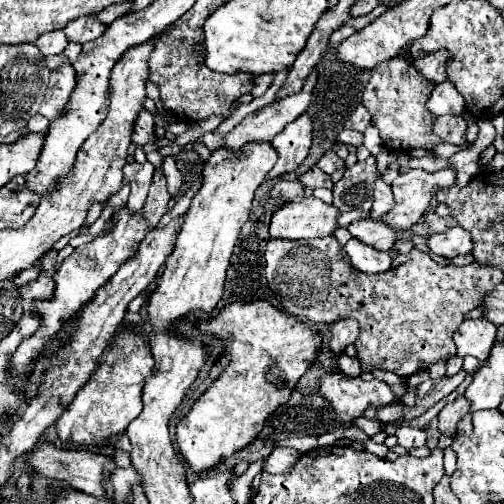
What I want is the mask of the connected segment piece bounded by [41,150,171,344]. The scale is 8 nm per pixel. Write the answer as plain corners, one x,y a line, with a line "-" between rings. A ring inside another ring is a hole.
157,150
148,153
147,161
155,166
155,174
153,174
153,182
149,188
149,196
147,202
141,210
131,212
127,208
117,210
111,218
111,226
107,228
105,234
97,236
95,240
81,244
73,250
71,256
67,256
61,264
61,268
57,270
57,296
53,296
53,300
41,304
41,316
45,316
45,328
41,328
41,336
49,336
49,340
45,340
45,344
49,344
57,332
61,330
61,324
71,320
77,312
77,308
81,308
81,304
87,304
93,298
93,292
105,284
105,280
109,280
109,276
113,276
119,266
129,260
135,252
139,242
145,238
145,234
149,230
153,230
157,226
157,222
161,220
161,216
167,212
167,202
169,202
169,192
165,186
165,174
163,174
162,163
163,158

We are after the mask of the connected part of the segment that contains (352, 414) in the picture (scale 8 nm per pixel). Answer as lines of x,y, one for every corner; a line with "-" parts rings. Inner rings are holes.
325,372
319,380
319,392
327,402
331,402
335,420
343,428
349,428
367,408
381,408
397,400
385,382
365,382
343,372

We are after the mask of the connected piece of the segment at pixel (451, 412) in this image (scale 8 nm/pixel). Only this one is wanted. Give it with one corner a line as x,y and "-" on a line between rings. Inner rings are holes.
459,396
459,398
453,400
453,402
449,402
449,404
439,412
439,416
437,416
437,418
439,418
439,432
441,432
441,434
447,434
447,436
455,434
459,420
461,420
467,412
469,412
469,402
467,402
463,396

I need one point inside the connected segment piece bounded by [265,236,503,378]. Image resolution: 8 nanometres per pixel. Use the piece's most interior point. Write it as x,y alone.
407,315

